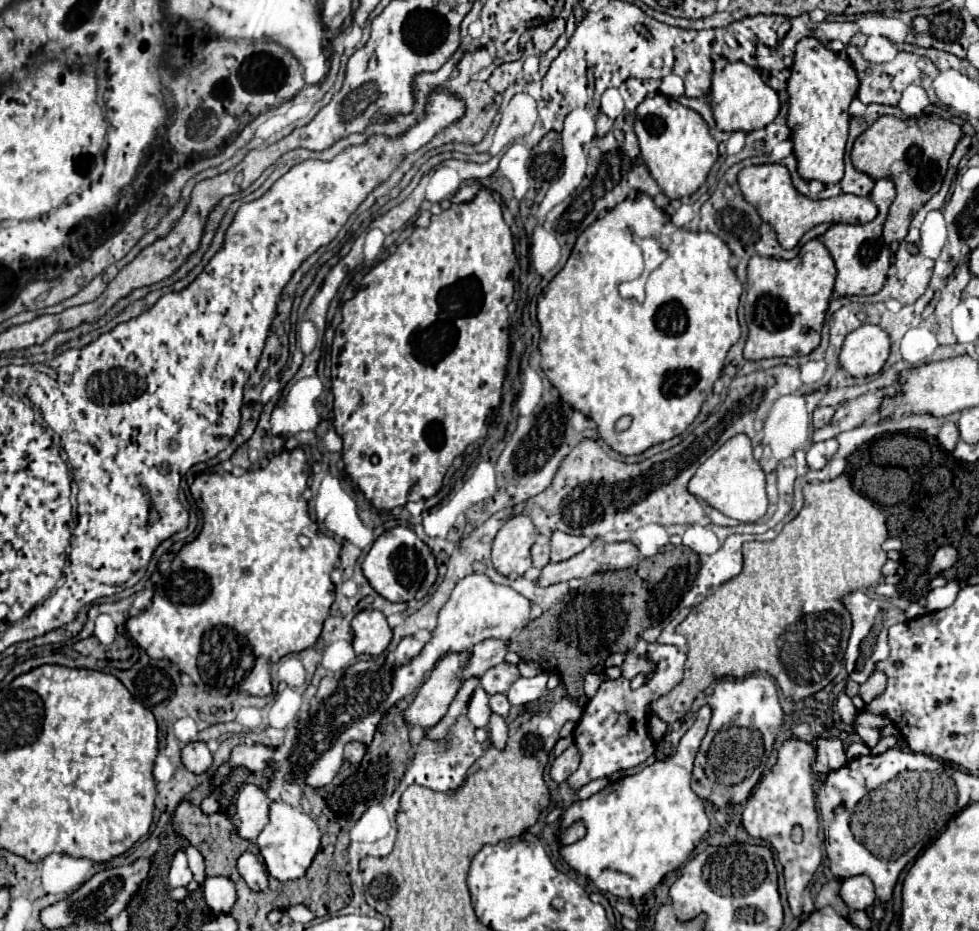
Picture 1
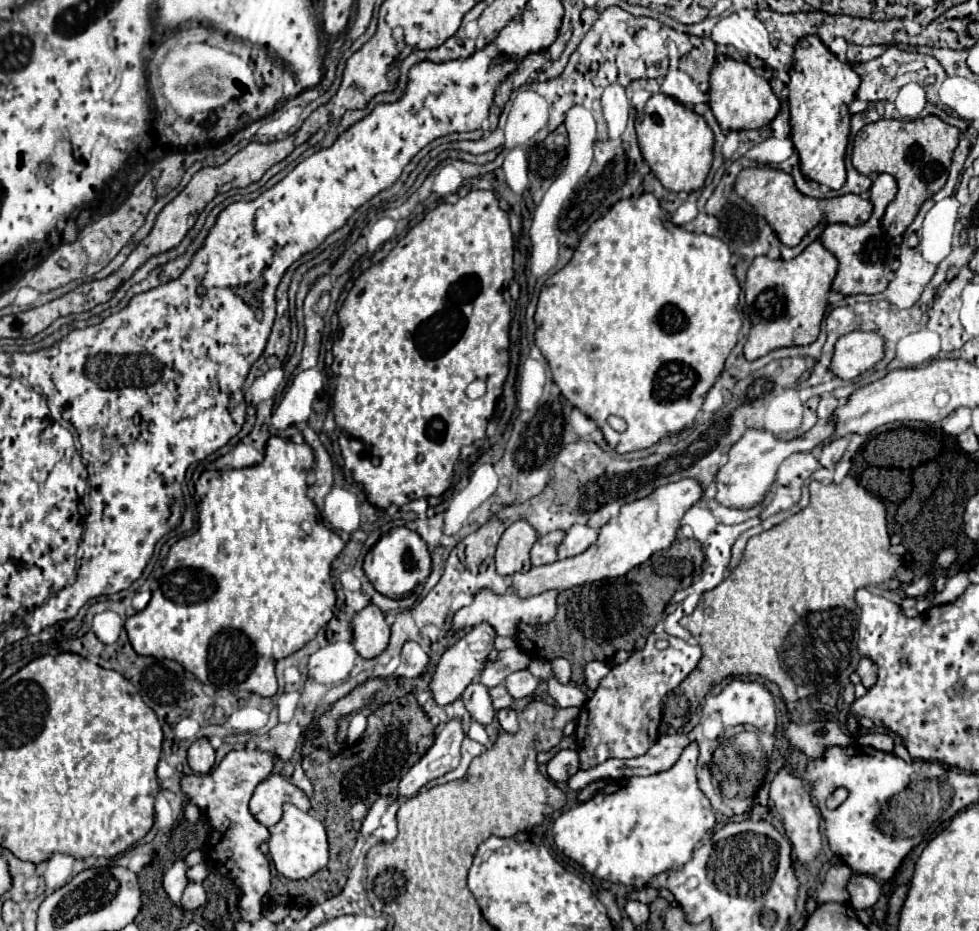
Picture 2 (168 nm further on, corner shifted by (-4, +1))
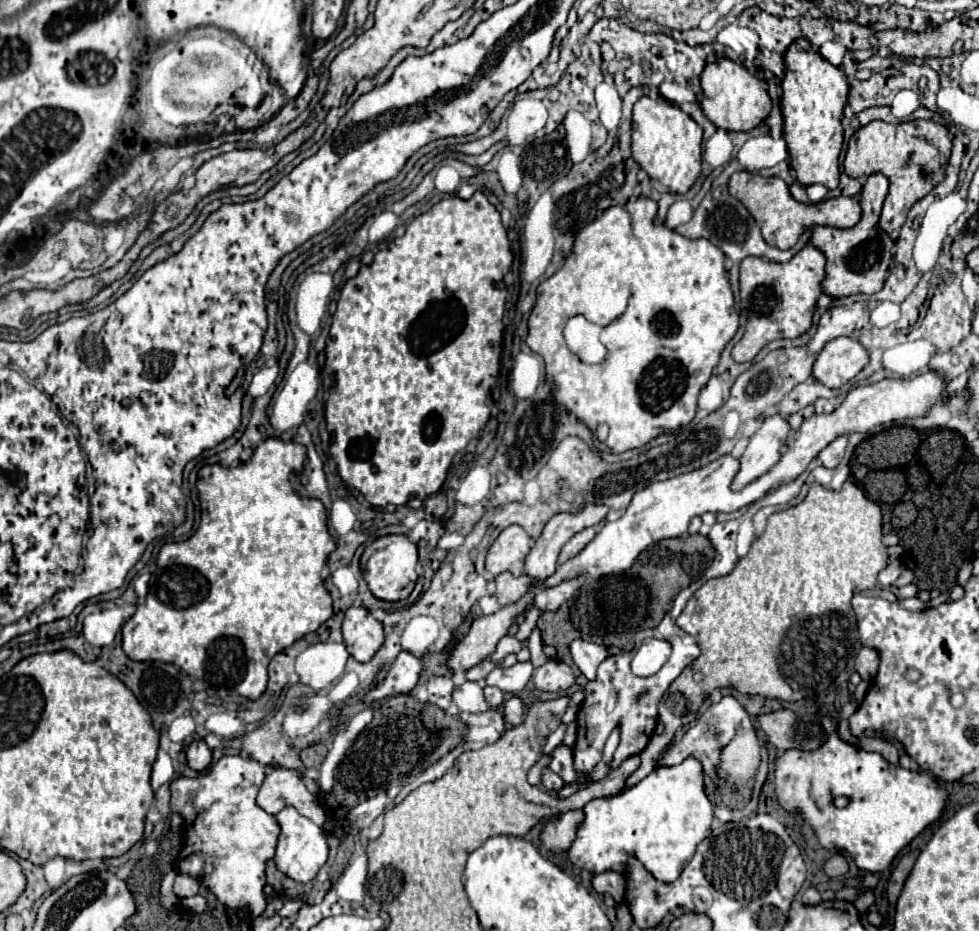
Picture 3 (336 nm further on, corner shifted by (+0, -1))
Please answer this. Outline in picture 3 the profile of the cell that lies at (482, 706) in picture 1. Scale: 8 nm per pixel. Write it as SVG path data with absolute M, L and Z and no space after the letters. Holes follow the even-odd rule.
M464 681L458 687L454 687L452 701L464 713L482 713L482 711L490 709L482 695L482 685L474 683L474 681Z

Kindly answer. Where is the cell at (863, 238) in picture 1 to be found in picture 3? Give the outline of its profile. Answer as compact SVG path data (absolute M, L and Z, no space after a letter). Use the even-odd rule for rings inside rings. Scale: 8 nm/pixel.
M874 173L866 179L860 205L862 219L850 229L834 229L834 227L814 227L810 243L818 247L826 255L826 277L822 281L822 291L830 297L848 297L854 293L876 293L882 289L886 281L886 271L892 255L884 253L884 245L878 237L878 217L882 203L888 193L888 179L882 173Z

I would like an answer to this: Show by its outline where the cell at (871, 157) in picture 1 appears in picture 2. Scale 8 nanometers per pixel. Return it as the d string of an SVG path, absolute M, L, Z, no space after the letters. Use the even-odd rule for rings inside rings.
M936 115L914 121L880 119L856 133L852 151L852 165L856 167L856 171L860 171L862 175L888 173L898 181L896 199L888 205L882 219L888 235L904 235L904 231L910 227L916 213L920 211L922 203L944 187L952 163L952 153L958 147L958 139L960 131L944 123Z

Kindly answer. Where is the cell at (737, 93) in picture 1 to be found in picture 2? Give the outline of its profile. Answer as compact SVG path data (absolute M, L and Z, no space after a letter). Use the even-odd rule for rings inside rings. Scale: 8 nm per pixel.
M726 59L718 65L714 65L712 73L710 73L710 91L708 91L708 105L714 113L714 117L718 119L720 127L724 131L742 131L742 129L760 129L764 125L768 125L778 109L780 109L780 101L774 95L770 83L756 75L754 69L748 63L742 61L734 61L734 59Z

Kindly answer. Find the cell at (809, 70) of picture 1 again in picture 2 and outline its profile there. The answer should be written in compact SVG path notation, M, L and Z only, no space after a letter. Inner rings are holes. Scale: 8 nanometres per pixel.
M808 35L796 43L796 63L790 69L790 123L792 143L800 157L802 173L830 189L840 189L846 181L844 155L850 135L850 103L856 99L860 77L854 69L840 61L818 35Z

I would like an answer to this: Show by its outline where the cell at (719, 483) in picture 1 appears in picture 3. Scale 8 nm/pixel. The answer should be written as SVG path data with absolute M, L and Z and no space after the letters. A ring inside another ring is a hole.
M780 415L764 419L762 427L750 439L748 449L740 457L740 473L732 481L732 489L742 489L780 461L780 449L788 439L790 426Z

